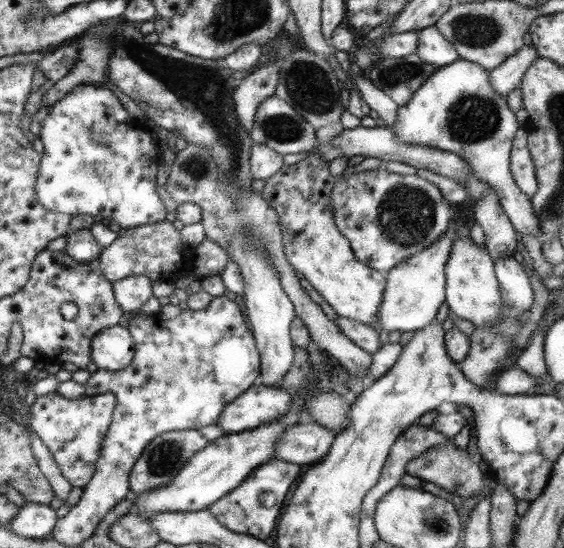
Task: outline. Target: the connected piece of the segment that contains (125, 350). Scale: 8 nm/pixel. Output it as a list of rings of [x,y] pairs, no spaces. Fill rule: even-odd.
[[[119,325],[105,328],[93,342],[93,361],[108,372],[127,369],[135,352],[131,332]]]

